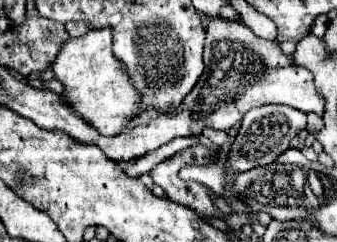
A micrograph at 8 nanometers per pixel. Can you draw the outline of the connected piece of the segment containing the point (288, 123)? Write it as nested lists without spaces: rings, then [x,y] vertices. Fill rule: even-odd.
[[[267,104],[249,110],[235,136],[233,148],[227,154],[227,168],[231,168],[233,172],[247,172],[251,168],[273,162],[281,152],[287,150],[287,142],[293,140],[305,128],[305,124],[307,124],[307,116],[301,110],[293,110],[291,106]]]

